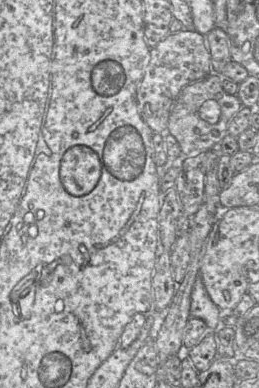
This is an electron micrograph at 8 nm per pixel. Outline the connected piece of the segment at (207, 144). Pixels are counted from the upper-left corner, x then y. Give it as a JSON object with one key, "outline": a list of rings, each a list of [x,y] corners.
{"outline":[[[212,72],[209,76],[186,85],[181,89],[174,102],[167,132],[176,138],[186,158],[216,149],[228,134],[231,119],[243,107],[237,95],[230,95],[223,90],[222,77]]]}

